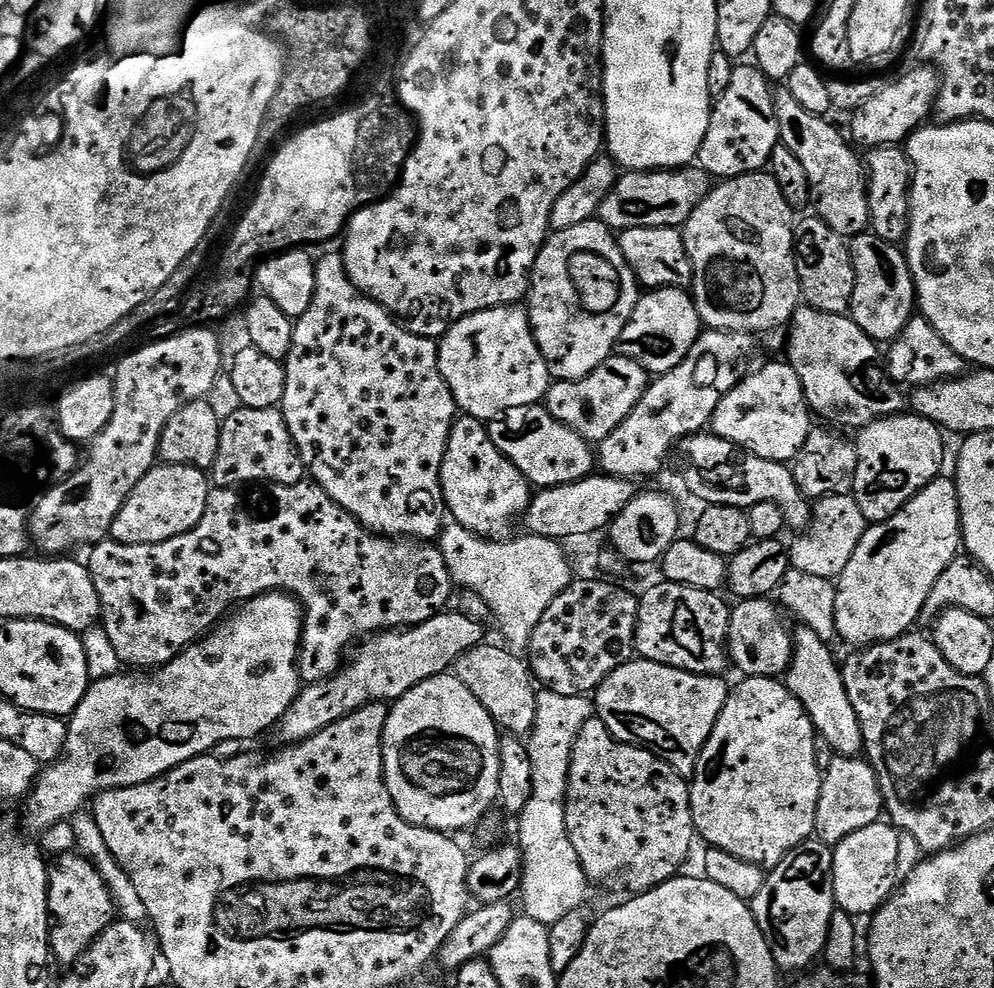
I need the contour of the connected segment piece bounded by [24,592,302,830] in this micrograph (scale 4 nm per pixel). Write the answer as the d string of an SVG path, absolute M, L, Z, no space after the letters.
M264 592L261 596L255 596L252 600L243 601L227 619L217 624L207 634L201 636L189 648L185 648L184 651L178 653L169 664L161 664L159 668L149 671L147 674L132 674L136 676L117 674L105 680L95 681L89 687L88 693L82 698L82 702L77 706L76 711L72 713L67 721L68 737L65 740L63 755L55 763L47 765L37 775L36 783L32 785L31 791L28 792L26 796L28 809L24 812L25 818L36 827L36 830L62 825L73 815L79 813L99 792L105 792L111 788L129 788L130 786L138 786L142 782L150 782L154 778L165 776L170 769L176 768L182 762L193 760L195 756L211 753L223 740L248 742L251 741L251 736L256 736L259 732L266 731L267 728L275 729L302 687L298 667L301 631L302 609L296 597L289 596L286 592Z

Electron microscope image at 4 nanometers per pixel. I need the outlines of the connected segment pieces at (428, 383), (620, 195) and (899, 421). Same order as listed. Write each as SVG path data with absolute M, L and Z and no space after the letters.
M339 251L324 256L315 261L316 281L314 282L314 298L310 302L310 310L302 314L292 326L292 345L288 351L288 359L283 361L286 374L286 390L280 399L279 409L284 413L284 421L290 430L290 438L300 452L307 475L326 494L342 506L359 524L381 538L407 538L412 542L432 542L444 531L446 523L446 509L444 495L440 485L440 471L446 454L446 446L450 438L452 423L458 415L456 399L452 397L450 386L446 378L442 378L440 369L440 349L437 341L425 336L415 336L408 331L392 313L380 304L371 300L369 296L358 291L350 282L344 269L344 258Z
M685 166L671 170L657 170L654 172L625 171L620 181L606 194L606 202L602 202L598 219L607 228L617 233L635 228L680 228L694 214L694 210L706 199L714 187L713 181L707 172L703 172L698 166Z
M915 414L887 416L859 429L854 440L857 469L851 495L872 524L889 520L914 494L941 475L944 464L945 433L934 422Z

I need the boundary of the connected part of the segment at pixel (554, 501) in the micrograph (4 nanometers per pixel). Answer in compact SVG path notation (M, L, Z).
M593 474L573 484L563 484L557 488L537 491L522 517L522 524L531 535L547 540L565 542L574 534L593 533L594 530L608 528L622 510L638 495L637 485L631 480L617 476Z

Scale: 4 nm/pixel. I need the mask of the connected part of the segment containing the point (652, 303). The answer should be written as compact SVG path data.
M653 288L645 291L634 306L634 314L630 314L630 322L626 322L620 341L616 344L615 355L638 362L638 366L642 366L653 377L665 376L670 370L674 370L674 366L684 361L686 354L690 354L701 331L700 315L696 303L692 301L691 291L682 288Z

